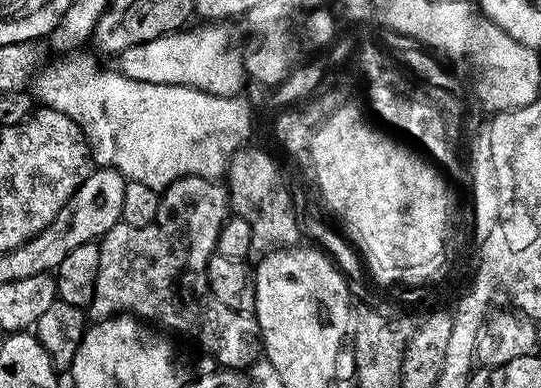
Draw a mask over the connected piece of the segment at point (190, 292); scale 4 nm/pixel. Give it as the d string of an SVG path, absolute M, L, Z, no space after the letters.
M185 176L169 184L159 195L157 216L153 216L145 228L133 228L120 220L99 239L99 267L97 284L93 288L93 298L89 305L89 314L92 314L90 317L98 320L130 314L164 331L176 330L192 338L209 357L219 361L220 367L243 372L254 366L260 361L263 348L259 325L250 313L242 314L233 308L225 308L225 304L213 296L207 283L207 262L215 253L219 229L228 217L229 199L227 187L222 181Z

